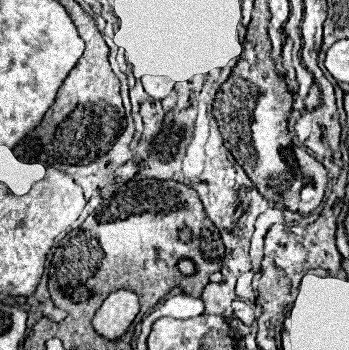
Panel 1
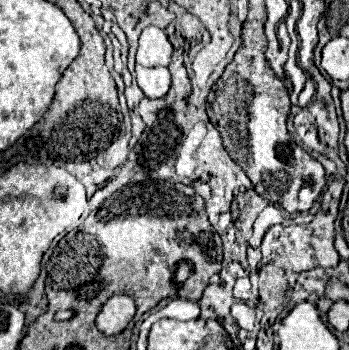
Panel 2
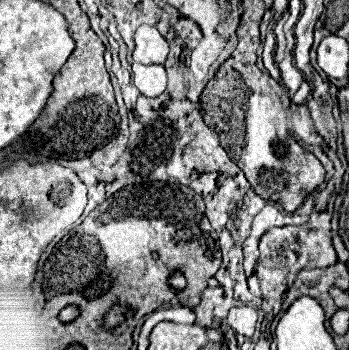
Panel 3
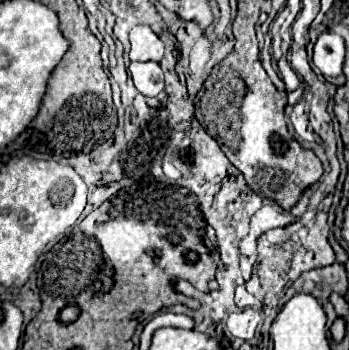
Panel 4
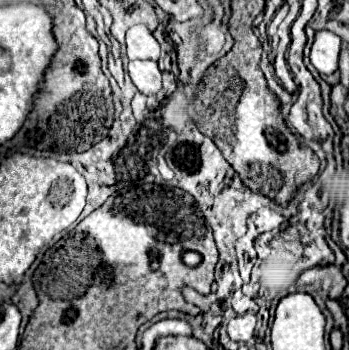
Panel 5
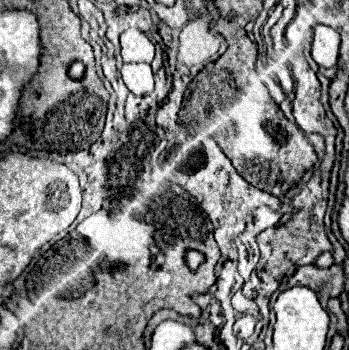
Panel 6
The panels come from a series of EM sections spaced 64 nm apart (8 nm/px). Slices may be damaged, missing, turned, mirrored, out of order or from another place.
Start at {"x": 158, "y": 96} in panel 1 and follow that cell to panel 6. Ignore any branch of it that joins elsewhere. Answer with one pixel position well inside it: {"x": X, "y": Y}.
{"x": 138, "y": 78}

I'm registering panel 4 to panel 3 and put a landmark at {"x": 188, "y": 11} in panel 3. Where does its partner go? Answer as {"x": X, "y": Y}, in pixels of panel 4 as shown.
{"x": 188, "y": 11}

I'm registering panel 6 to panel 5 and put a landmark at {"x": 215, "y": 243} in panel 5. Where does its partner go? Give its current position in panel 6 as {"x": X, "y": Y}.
{"x": 219, "y": 239}

